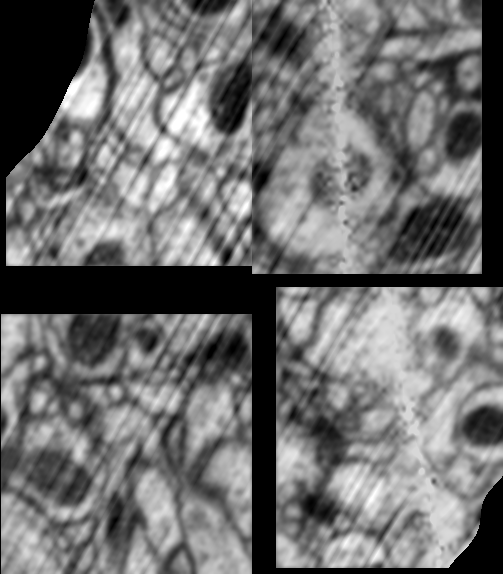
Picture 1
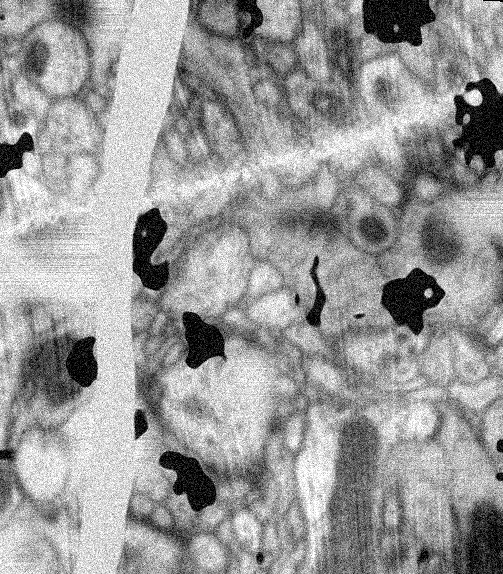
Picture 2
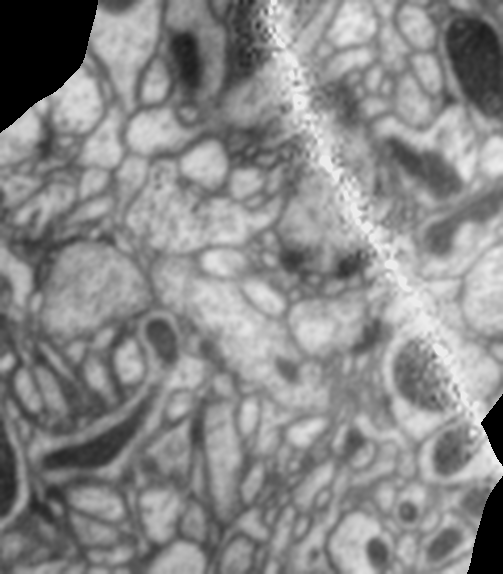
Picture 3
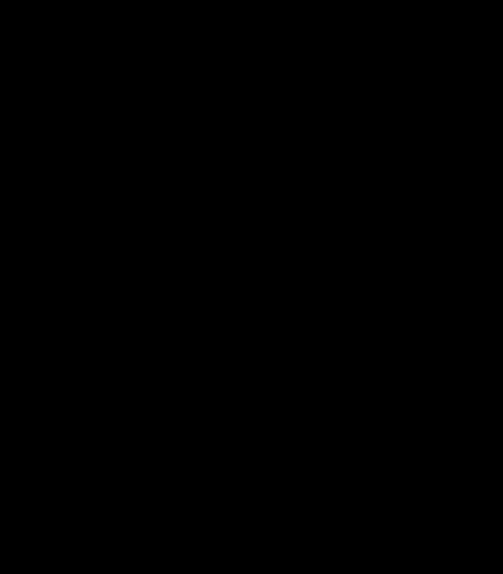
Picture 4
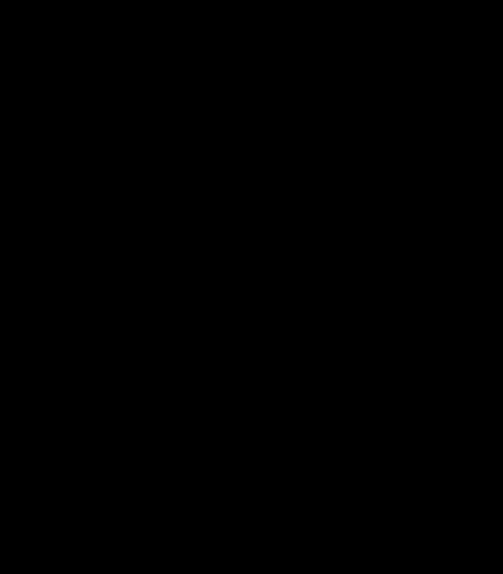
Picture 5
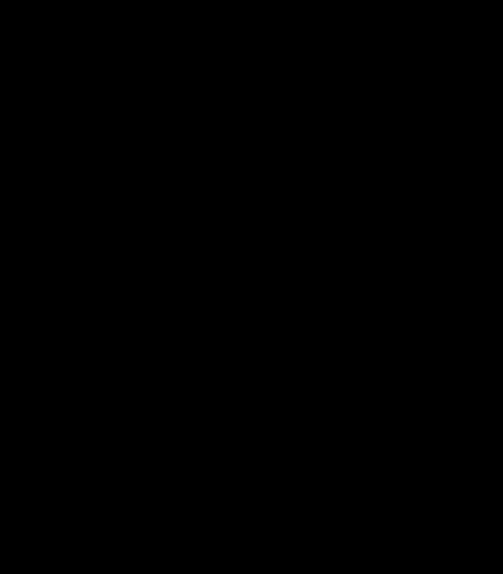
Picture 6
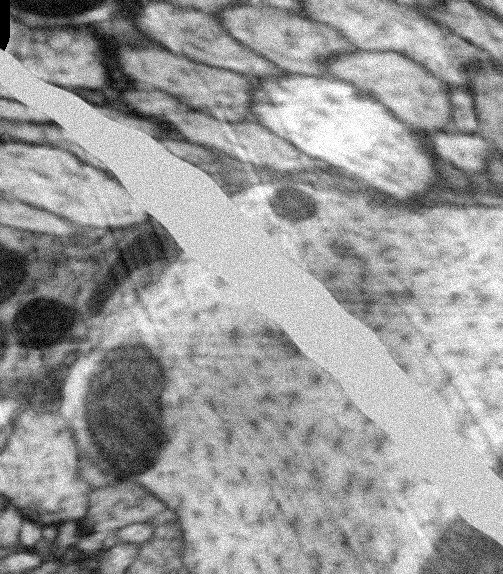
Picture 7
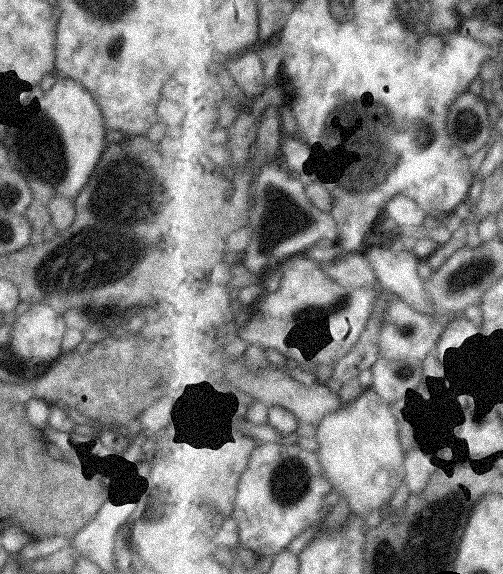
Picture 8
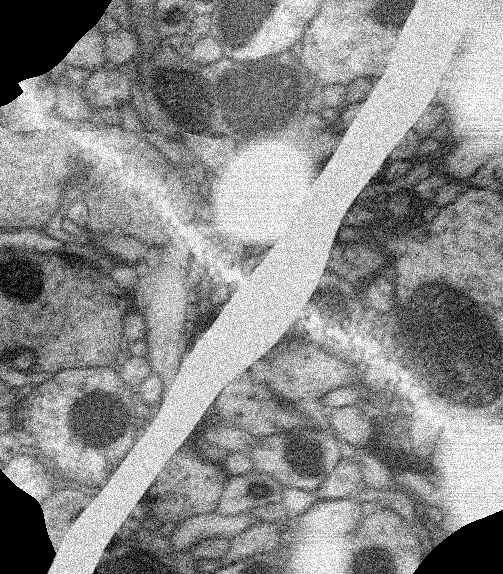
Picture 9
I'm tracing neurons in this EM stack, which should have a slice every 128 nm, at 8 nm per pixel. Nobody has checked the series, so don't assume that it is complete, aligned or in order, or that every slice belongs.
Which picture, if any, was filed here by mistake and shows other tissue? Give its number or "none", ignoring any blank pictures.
7

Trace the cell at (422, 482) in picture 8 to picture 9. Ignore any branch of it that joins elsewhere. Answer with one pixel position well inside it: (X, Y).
(199, 528)

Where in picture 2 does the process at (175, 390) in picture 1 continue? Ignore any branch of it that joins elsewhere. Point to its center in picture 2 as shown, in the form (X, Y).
(376, 182)

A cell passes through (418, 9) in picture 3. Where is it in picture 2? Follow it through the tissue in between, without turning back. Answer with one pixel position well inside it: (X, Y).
(209, 555)

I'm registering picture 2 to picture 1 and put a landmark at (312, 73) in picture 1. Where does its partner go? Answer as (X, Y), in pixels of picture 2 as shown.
(269, 511)

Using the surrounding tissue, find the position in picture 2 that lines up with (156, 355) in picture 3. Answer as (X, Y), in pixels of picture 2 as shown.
(367, 200)

